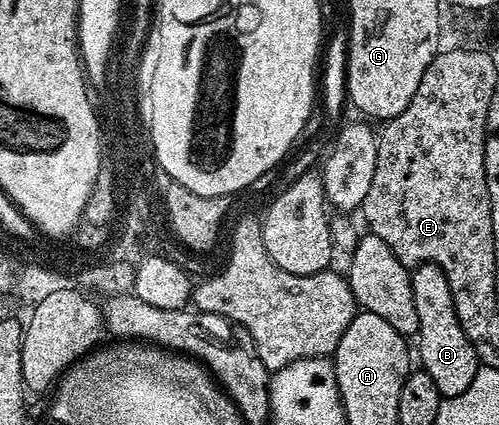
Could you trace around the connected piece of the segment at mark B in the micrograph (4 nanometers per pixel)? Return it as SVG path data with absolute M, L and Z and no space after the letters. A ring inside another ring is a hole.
M420 264L410 273L412 282L412 302L416 302L416 318L418 331L416 356L422 359L421 371L427 372L443 398L459 396L472 386L479 370L478 355L468 342L468 334L460 326L456 318L456 306L452 302L452 290L448 286L448 278L444 270L435 264Z

